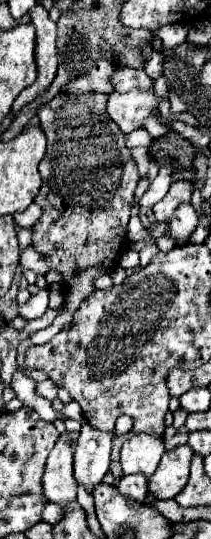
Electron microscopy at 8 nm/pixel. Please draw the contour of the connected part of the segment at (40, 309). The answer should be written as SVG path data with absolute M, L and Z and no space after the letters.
M40 290L38 294L30 296L30 300L20 306L20 316L26 320L34 320L38 316L42 316L48 310L48 290Z

